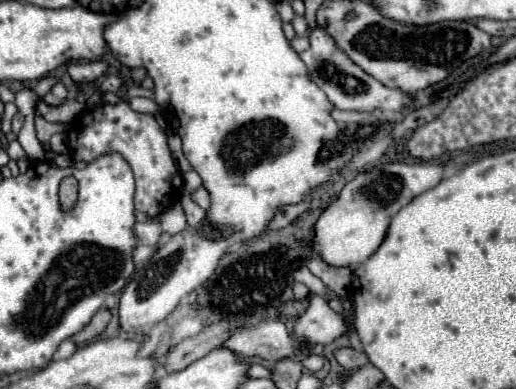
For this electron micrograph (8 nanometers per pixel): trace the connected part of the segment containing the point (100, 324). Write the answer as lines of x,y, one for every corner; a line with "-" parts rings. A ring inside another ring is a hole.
101,307
101,309
93,315
93,319
91,319
77,335
73,335
71,339
73,339
77,345
89,343
89,341
97,339
97,337
105,331
105,327
107,327
109,321
111,321
111,311
109,311
107,307

